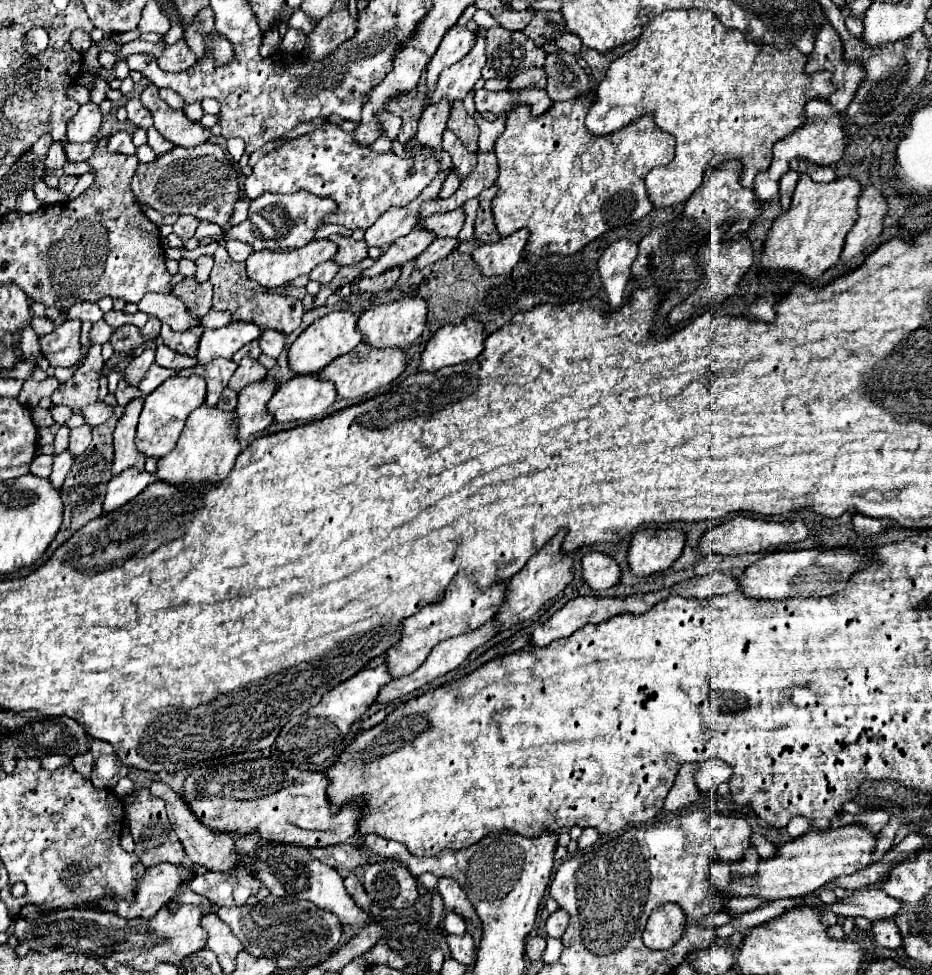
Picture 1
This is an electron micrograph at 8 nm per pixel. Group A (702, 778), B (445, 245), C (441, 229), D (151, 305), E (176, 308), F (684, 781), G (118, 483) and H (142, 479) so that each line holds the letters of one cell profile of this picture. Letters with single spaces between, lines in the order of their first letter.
A
B
C
D E
F
G H

